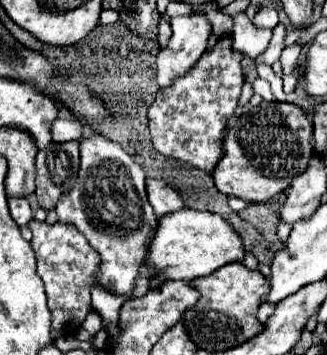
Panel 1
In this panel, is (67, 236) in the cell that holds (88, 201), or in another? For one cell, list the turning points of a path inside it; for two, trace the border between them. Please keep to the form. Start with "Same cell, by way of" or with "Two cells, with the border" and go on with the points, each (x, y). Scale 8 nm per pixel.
Two cells, with the border (58, 221), (69, 223), (71, 226), (76, 227), (100, 254), (101, 265), (97, 274), (95, 274), (95, 278), (98, 279), (100, 285)

